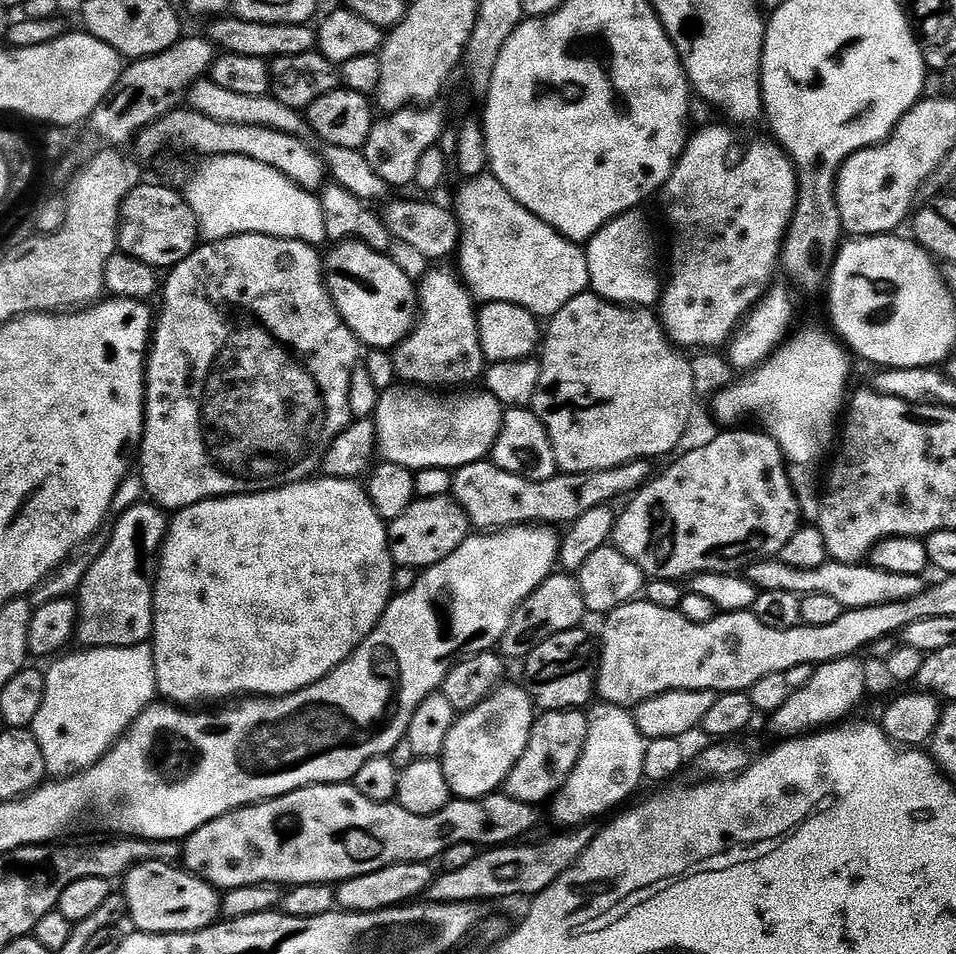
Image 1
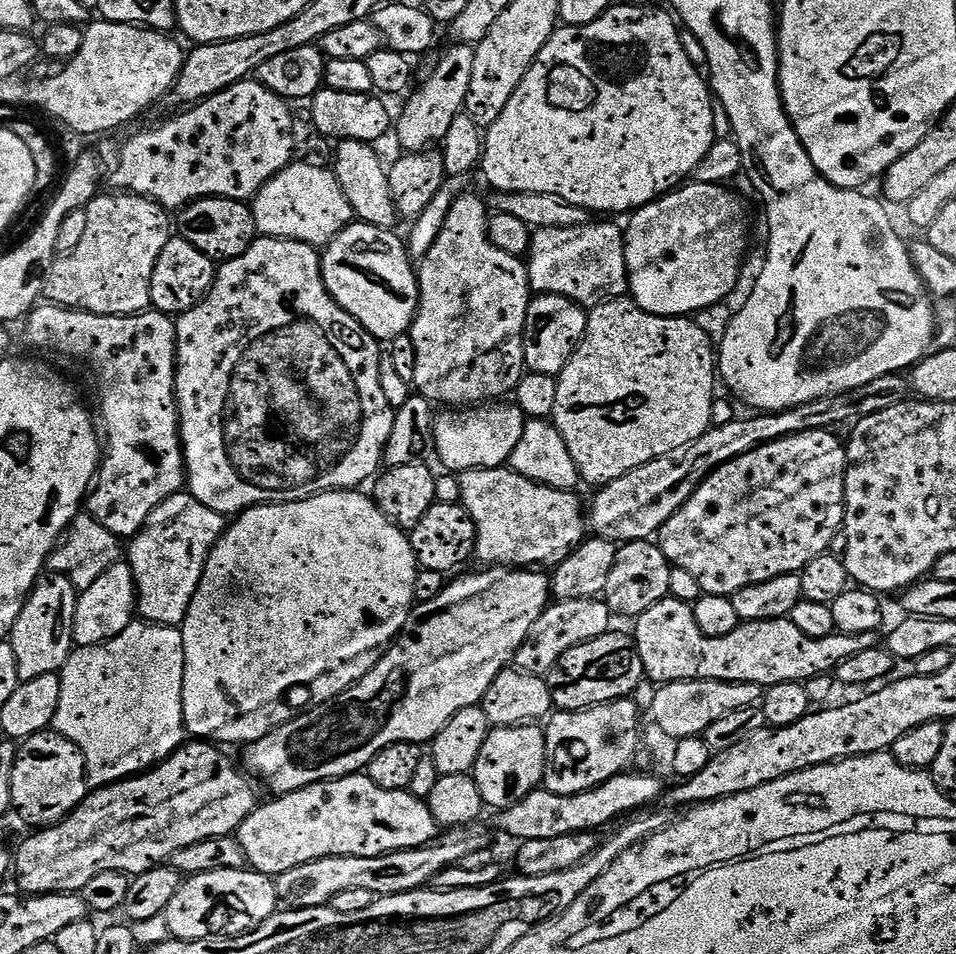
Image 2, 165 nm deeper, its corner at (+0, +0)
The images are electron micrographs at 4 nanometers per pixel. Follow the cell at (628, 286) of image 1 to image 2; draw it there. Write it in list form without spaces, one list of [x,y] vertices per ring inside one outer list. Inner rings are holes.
[[[695,182],[685,183],[675,190],[655,199],[644,207],[635,209],[631,213],[632,221],[628,224],[628,230],[624,235],[624,261],[628,267],[628,287],[630,299],[636,307],[646,310],[650,314],[659,316],[683,316],[689,317],[692,312],[700,312],[703,308],[712,308],[720,304],[736,288],[736,279],[740,276],[740,263],[744,260],[744,251],[748,248],[748,216],[744,213],[744,204],[731,192],[731,187],[724,184],[698,184]]]

